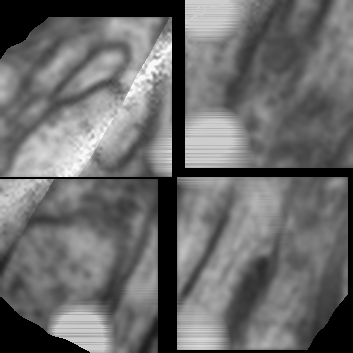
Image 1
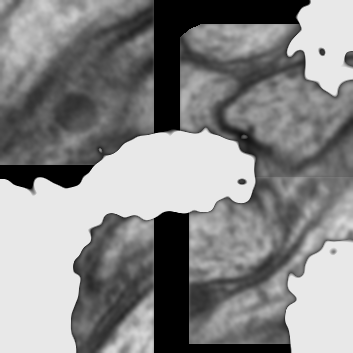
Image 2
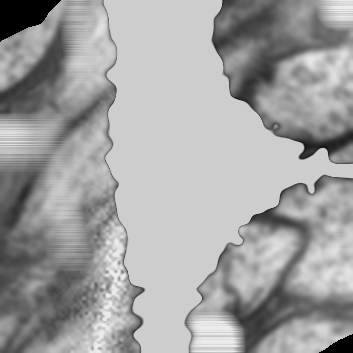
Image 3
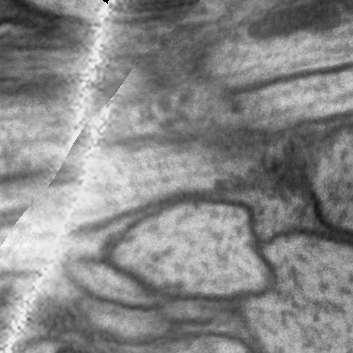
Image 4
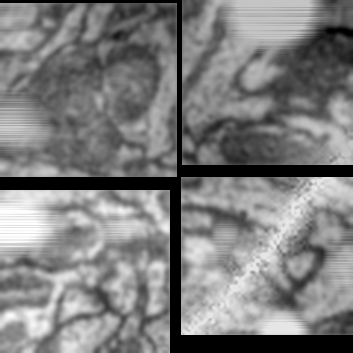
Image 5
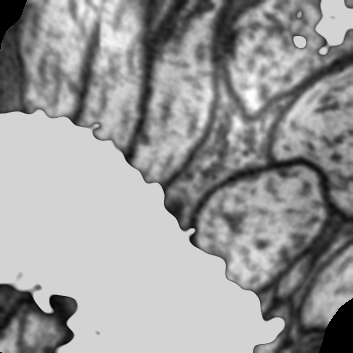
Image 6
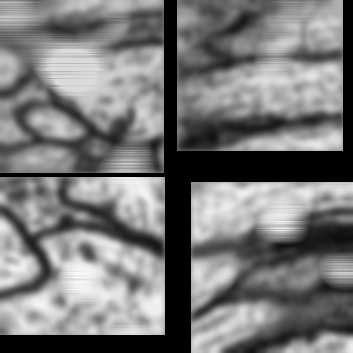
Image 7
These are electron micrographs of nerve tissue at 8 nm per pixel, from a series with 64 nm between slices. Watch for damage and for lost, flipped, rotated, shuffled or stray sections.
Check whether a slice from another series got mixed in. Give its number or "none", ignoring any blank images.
5

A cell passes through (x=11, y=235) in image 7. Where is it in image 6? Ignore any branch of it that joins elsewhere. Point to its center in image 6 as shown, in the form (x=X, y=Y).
(x=257, y=224)

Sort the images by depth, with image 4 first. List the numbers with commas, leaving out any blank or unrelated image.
4, 1, 2, 6, 3, 7

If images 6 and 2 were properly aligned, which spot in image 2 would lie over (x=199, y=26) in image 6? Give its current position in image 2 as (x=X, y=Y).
(x=279, y=286)

